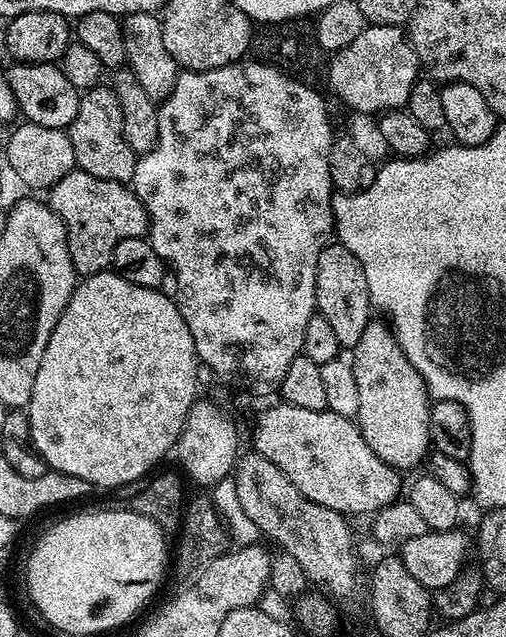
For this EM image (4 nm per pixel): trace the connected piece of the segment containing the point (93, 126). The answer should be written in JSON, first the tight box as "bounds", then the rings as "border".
{"bounds":[66,88,137,182],"border":[[[114,88],[86,90],[77,103],[77,115],[73,115],[73,123],[66,130],[69,143],[73,143],[73,159],[78,169],[97,179],[131,182],[137,154],[125,143],[125,131],[121,131],[121,103],[117,103]]]}

